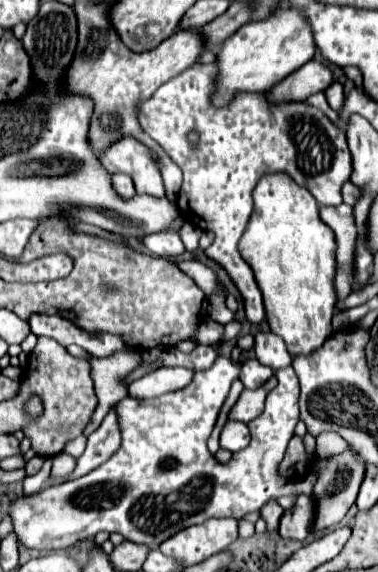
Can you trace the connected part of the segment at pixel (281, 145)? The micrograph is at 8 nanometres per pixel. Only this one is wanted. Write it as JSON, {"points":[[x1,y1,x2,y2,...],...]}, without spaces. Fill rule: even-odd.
{"points":[[196,63,196,67,190,67,184,71,184,75,178,75,172,79,172,83,166,83,156,91,150,99,140,101,136,105,138,111,138,123,146,135,150,135,156,143,164,147,164,151,172,157,172,161,182,169,184,181,178,193,178,209,186,221,190,221,198,229,206,229,214,233,212,245,206,249,206,255,220,263,236,287,240,289,244,297,244,309,246,317,252,323,262,323,266,319,262,293,256,285,254,273,250,265,242,259,238,251,238,241,244,235,244,229,248,225,250,213,252,213,252,191,260,177,272,175,272,173,286,173,292,177,300,187,306,187,318,201,318,205,324,207,336,207,342,203,340,189,350,179,352,173,352,159,348,155,346,135,344,131,334,125,320,109,308,105,306,101,284,101,284,103,270,103,268,93,248,93,238,91,224,107,212,105,212,95,218,91,218,65,202,65],[196,129,200,133,198,147,192,149,192,145,186,139,186,133]]}

